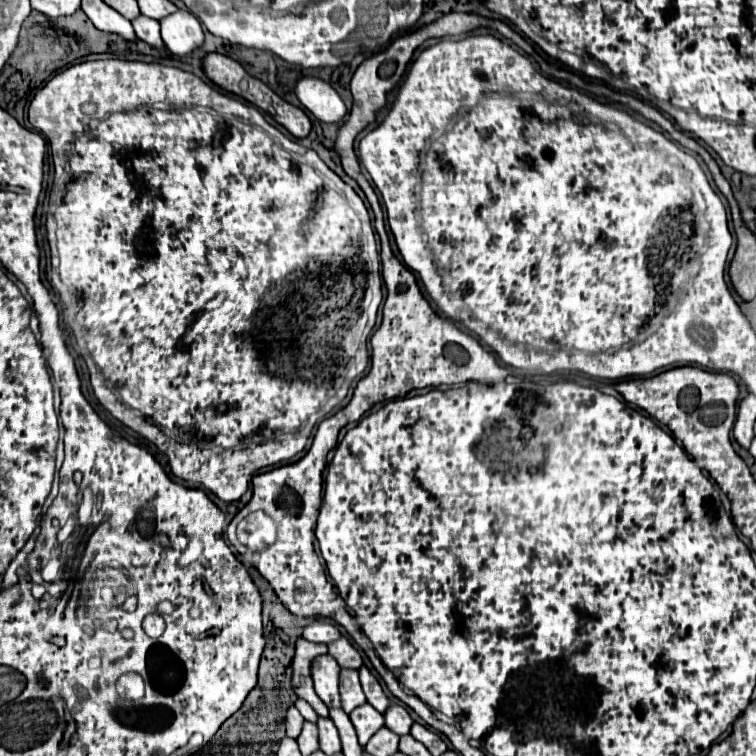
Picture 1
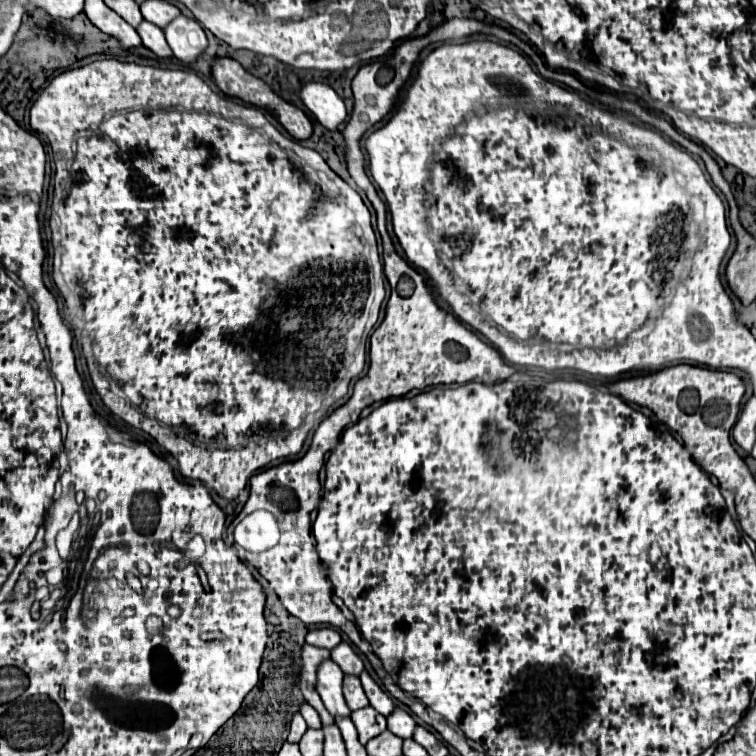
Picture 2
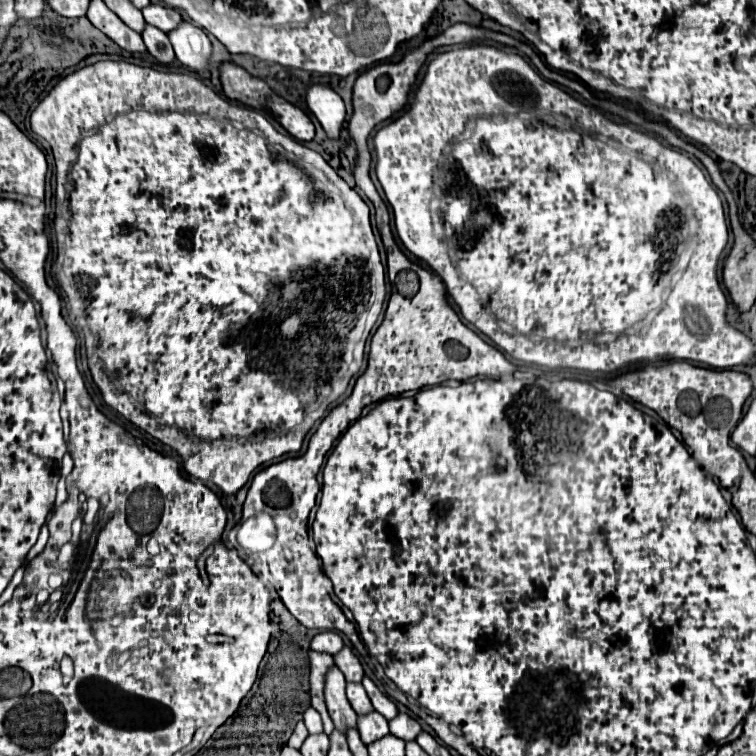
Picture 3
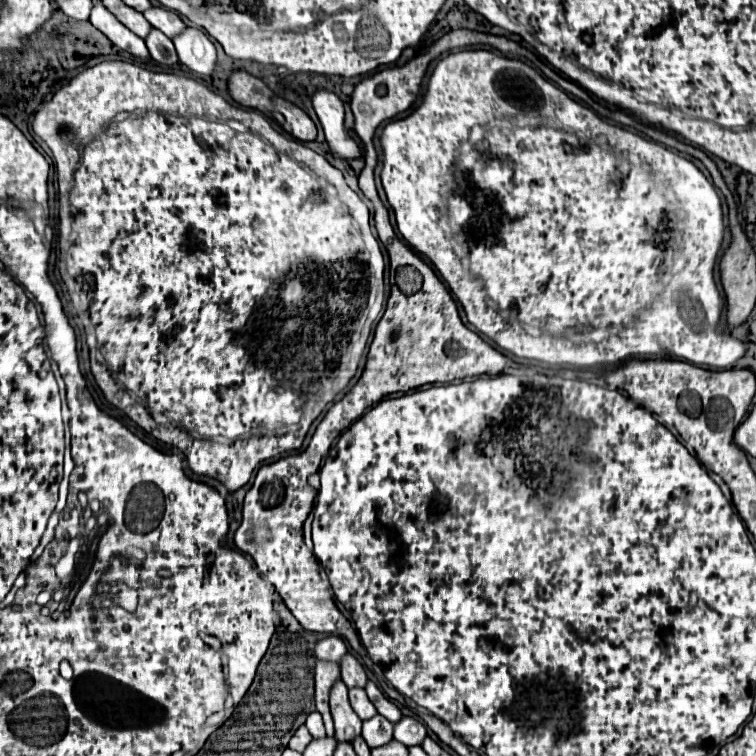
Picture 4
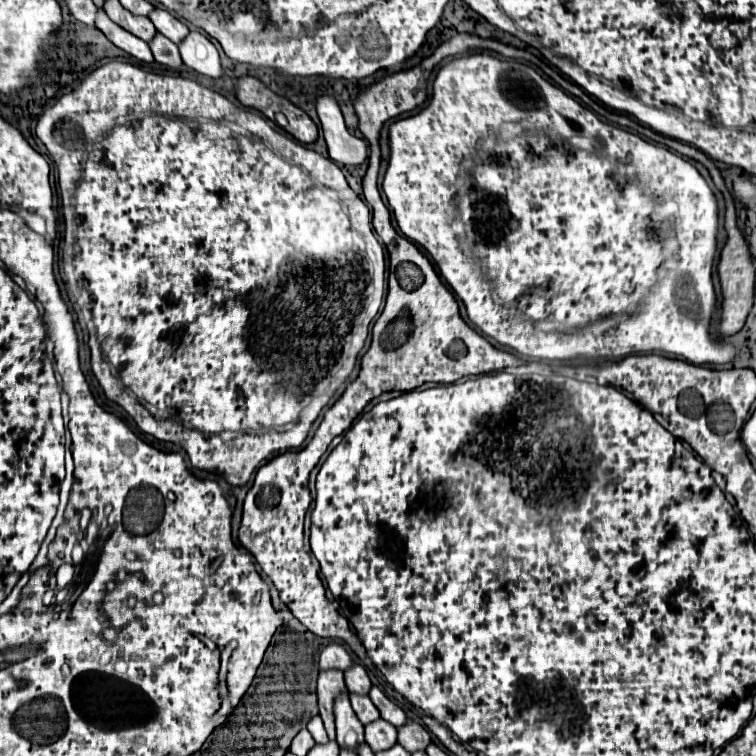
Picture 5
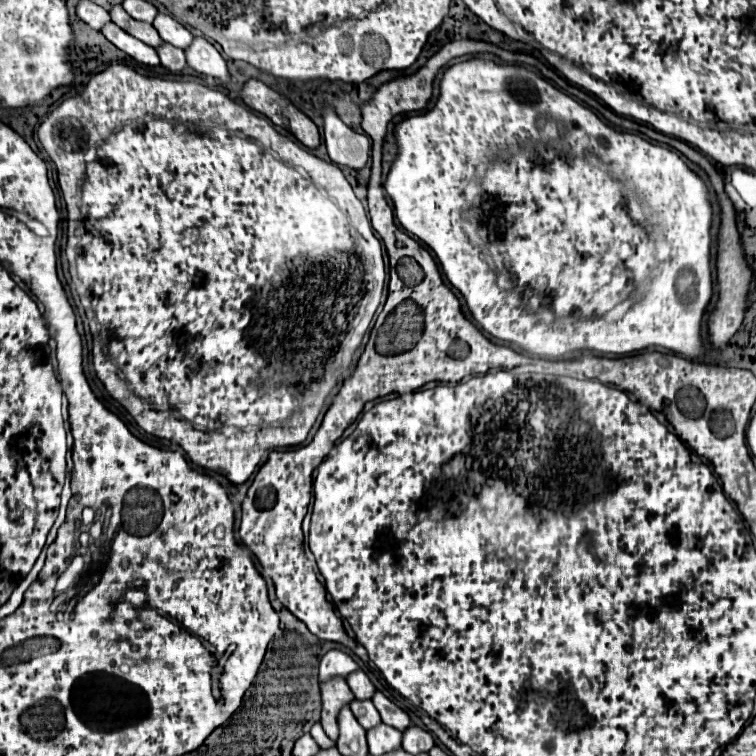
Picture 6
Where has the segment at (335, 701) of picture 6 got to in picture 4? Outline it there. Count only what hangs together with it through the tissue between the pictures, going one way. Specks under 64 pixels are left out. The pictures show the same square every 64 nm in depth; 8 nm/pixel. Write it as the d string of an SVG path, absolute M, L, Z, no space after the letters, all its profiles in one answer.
M316 662L316 710L322 714L324 718L324 726L326 726L326 734L330 738L334 738L334 724L332 724L332 716L330 716L330 690L336 684L336 680L340 680L340 666L334 662Z

